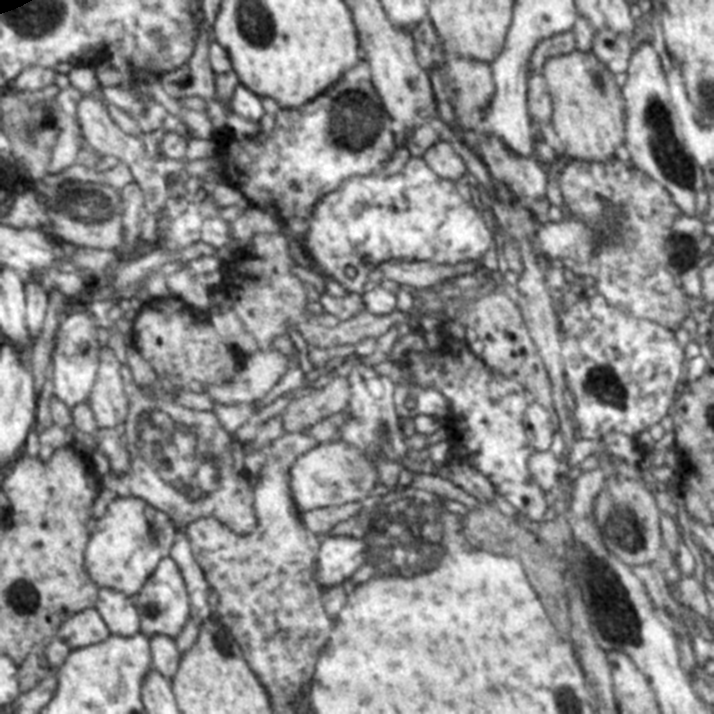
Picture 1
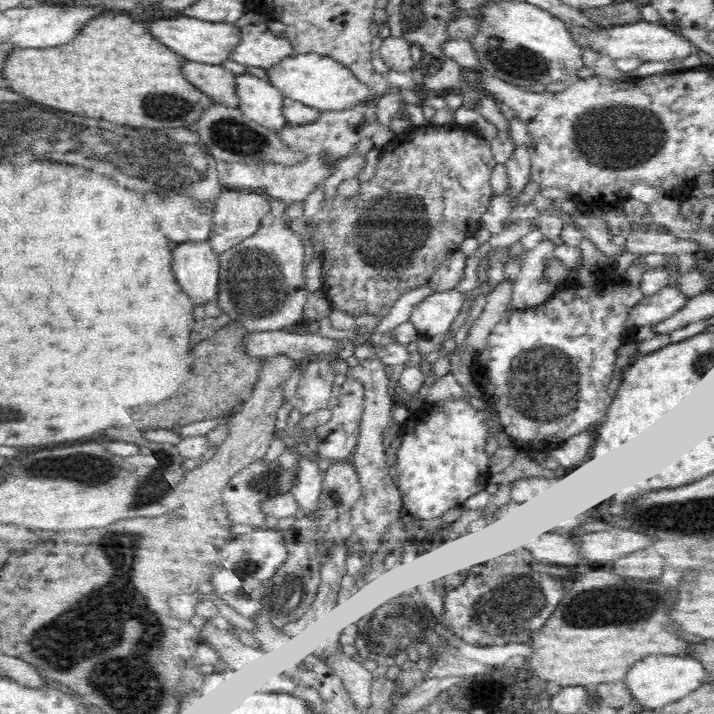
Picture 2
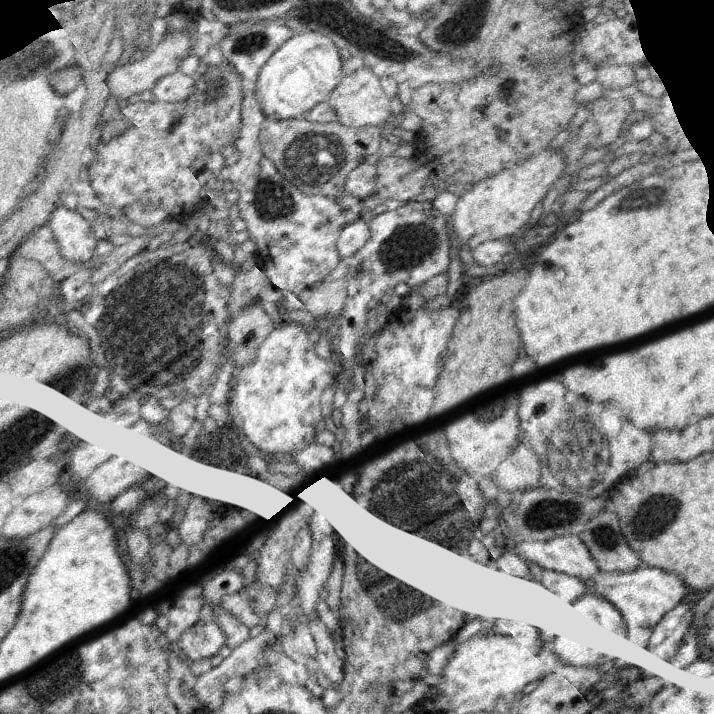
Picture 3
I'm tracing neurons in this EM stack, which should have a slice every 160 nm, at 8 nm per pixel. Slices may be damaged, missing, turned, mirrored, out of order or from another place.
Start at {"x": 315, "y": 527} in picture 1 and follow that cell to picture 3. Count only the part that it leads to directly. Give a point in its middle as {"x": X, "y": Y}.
{"x": 519, "y": 471}

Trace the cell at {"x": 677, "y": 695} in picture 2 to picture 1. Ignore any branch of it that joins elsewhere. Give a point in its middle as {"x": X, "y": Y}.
{"x": 542, "y": 7}

